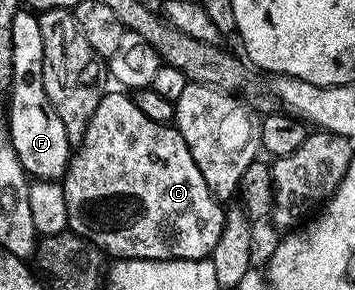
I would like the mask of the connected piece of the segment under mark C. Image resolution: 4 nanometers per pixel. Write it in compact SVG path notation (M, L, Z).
M106 91L102 100L91 114L89 125L80 143L69 158L69 169L63 177L63 187L67 198L68 231L83 237L113 258L123 260L208 260L213 255L215 246L219 246L219 238L223 234L226 209L222 201L211 194L207 182L203 182L203 174L199 174L199 166L195 166L195 158L191 158L191 150L187 150L187 142L177 133L176 127L166 126L147 118L139 106L135 106L132 95L124 91Z

